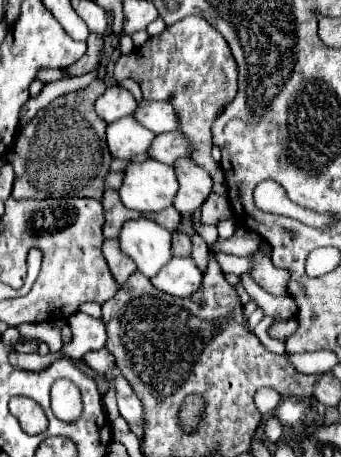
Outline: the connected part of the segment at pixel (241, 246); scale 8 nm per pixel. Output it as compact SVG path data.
M243 232L243 234L235 234L229 240L219 238L219 242L213 246L213 250L223 250L223 252L235 254L235 256L249 256L259 250L259 236L253 232Z

